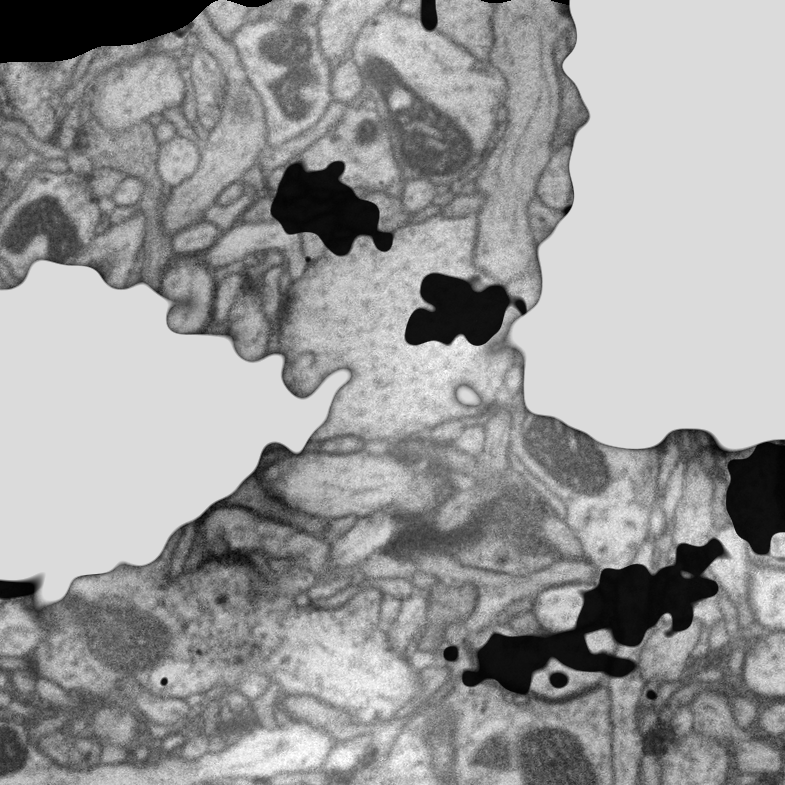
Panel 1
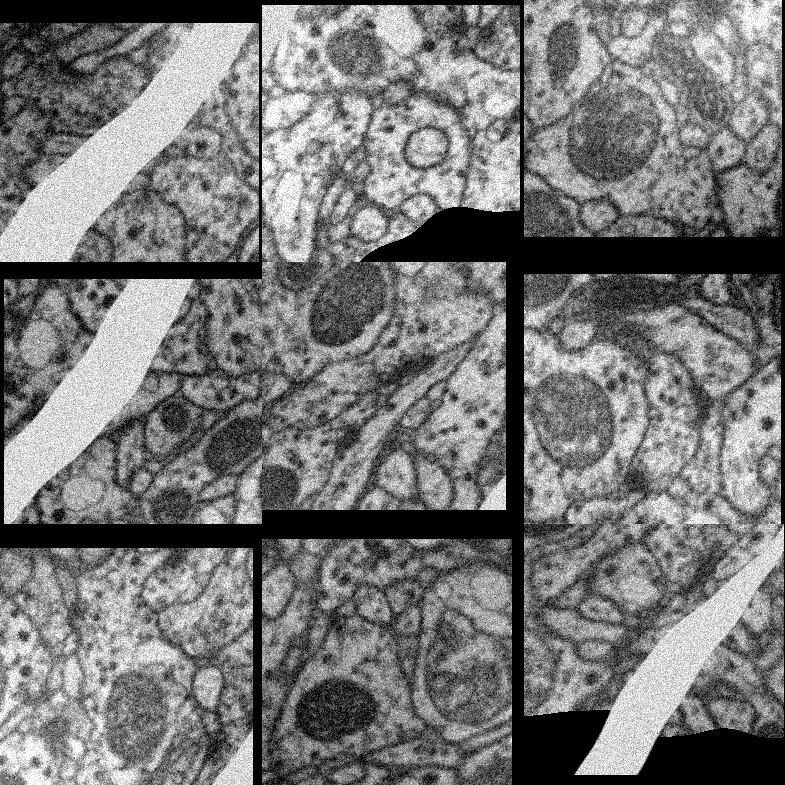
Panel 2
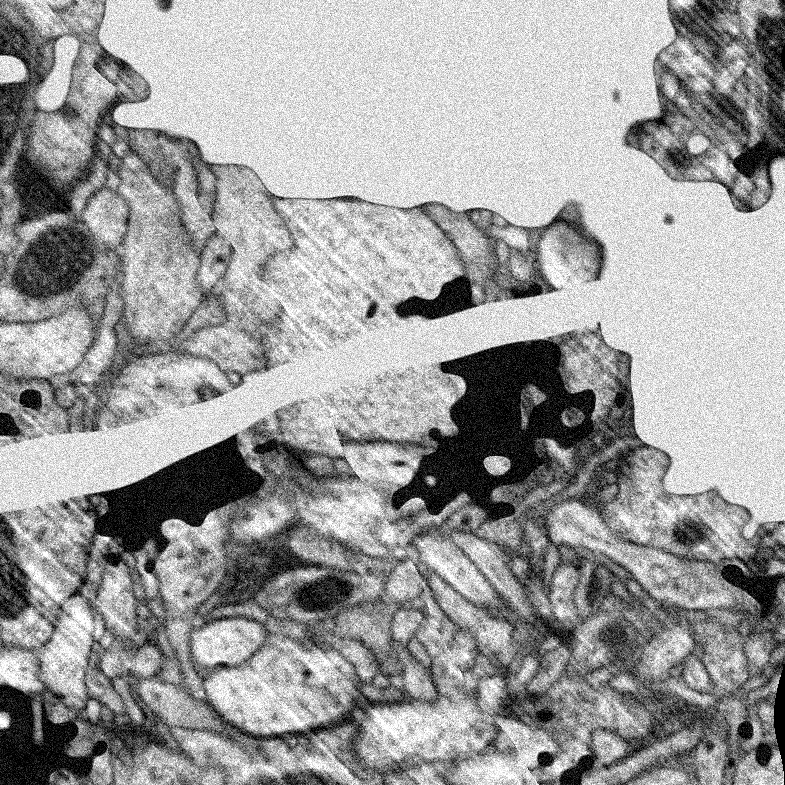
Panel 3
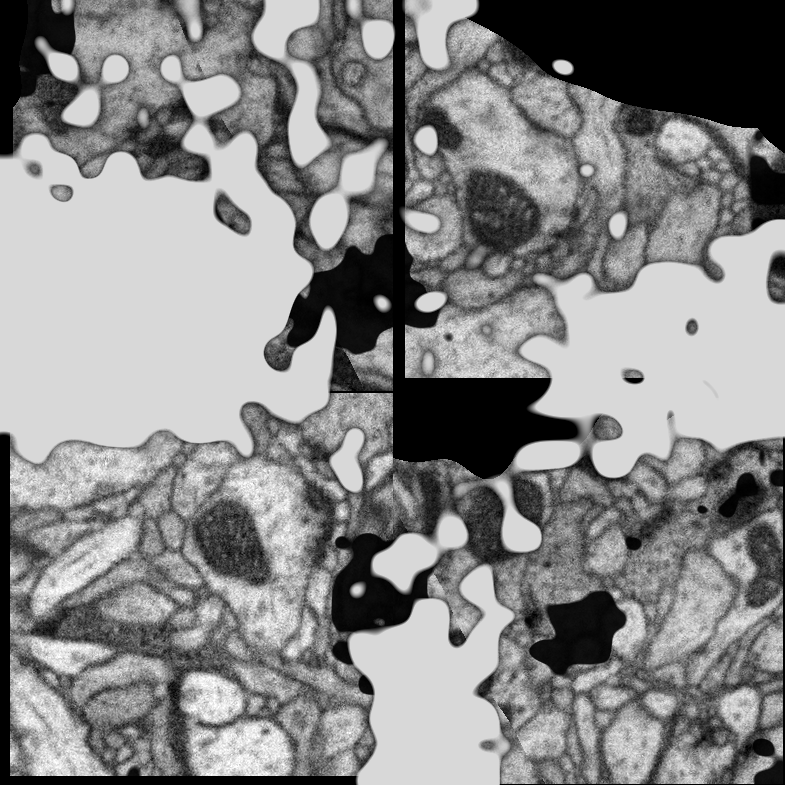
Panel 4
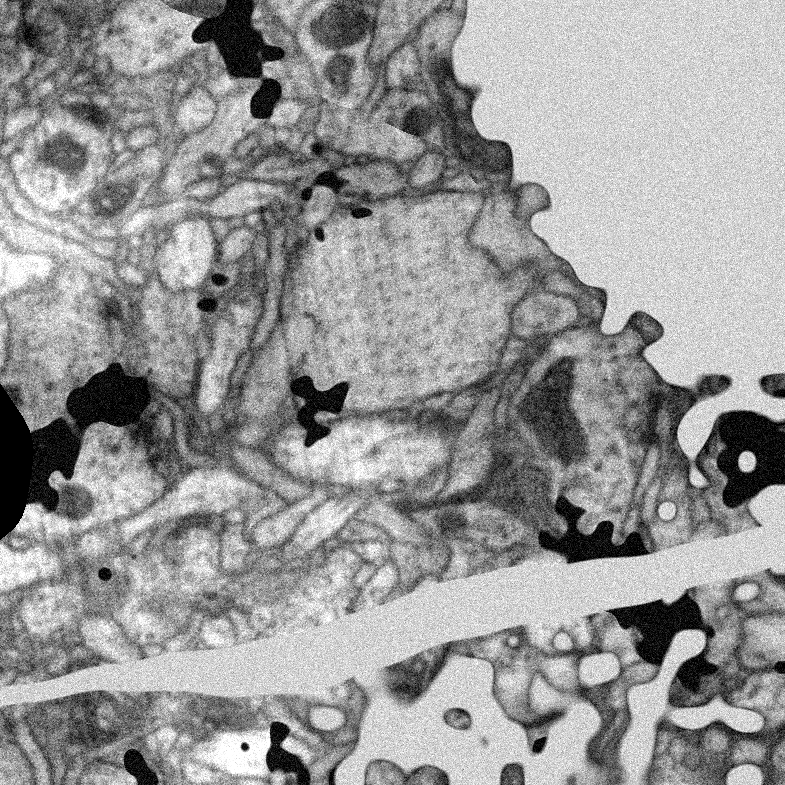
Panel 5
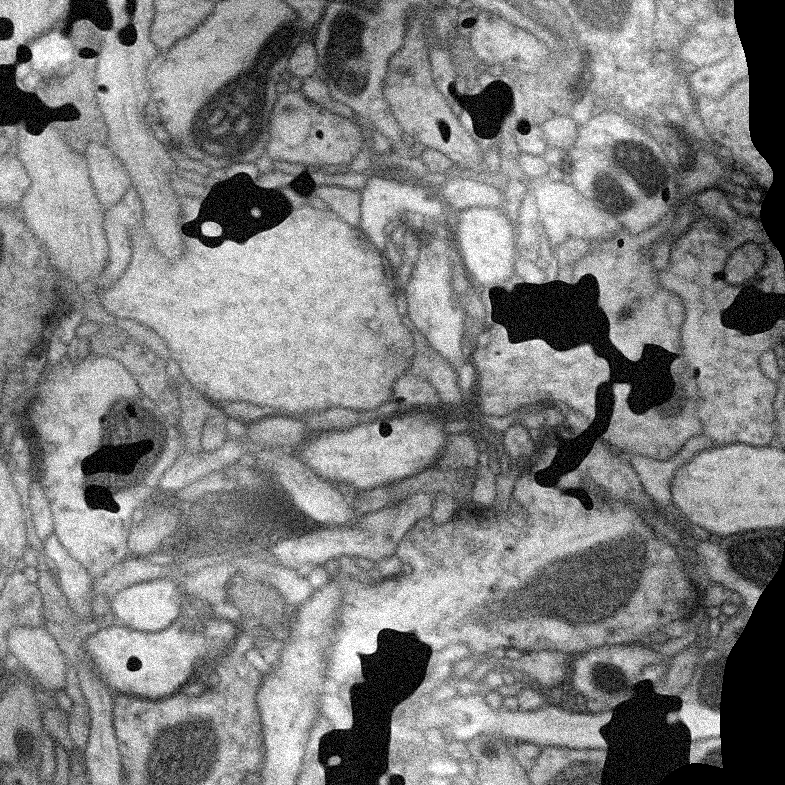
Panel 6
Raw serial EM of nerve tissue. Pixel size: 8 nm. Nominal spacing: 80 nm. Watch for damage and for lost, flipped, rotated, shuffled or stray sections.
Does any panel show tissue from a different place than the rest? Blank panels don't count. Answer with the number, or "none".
2

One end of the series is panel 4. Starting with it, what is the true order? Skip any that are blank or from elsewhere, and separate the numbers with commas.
4, 6, 1, 5, 3

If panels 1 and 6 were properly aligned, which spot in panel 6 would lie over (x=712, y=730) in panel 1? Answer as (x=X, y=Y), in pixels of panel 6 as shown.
(x=15, y=744)

